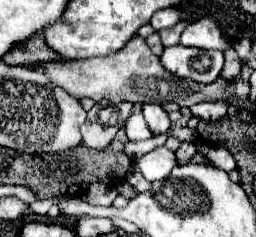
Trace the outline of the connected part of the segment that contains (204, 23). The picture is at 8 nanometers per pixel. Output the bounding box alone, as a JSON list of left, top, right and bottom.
[182,17,232,51]

